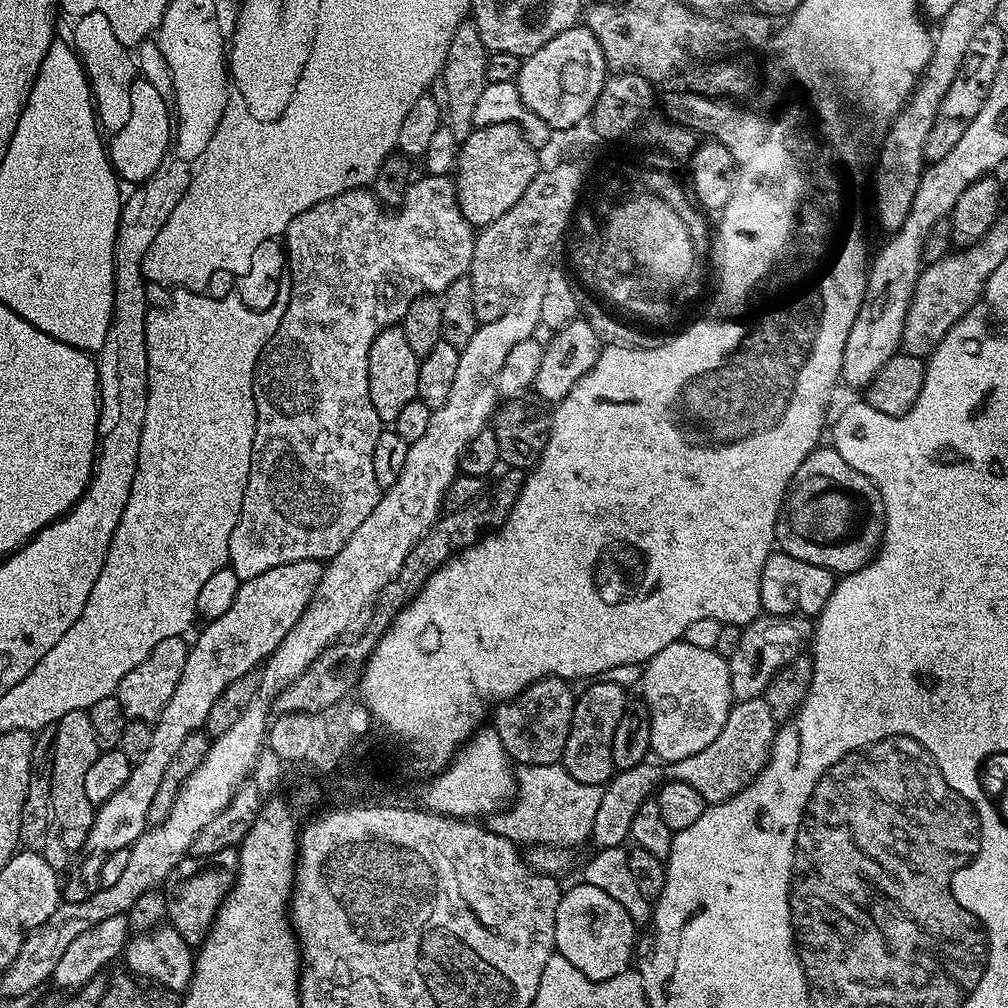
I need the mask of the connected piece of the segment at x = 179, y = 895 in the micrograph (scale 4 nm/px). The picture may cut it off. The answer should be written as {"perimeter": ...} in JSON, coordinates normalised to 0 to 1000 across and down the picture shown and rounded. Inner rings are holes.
{"perimeter":[[[234,841],[216,843],[216,847],[207,849],[186,848],[173,859],[165,874],[167,891],[166,914],[181,927],[188,938],[201,937],[203,929],[210,922],[218,897],[226,889],[230,877],[234,874],[238,846]]]}

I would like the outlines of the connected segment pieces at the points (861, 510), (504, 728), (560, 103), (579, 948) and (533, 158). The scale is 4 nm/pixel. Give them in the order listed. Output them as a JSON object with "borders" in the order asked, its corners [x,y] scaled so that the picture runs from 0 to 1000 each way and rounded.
{"borders":[[[[811,442],[811,444],[798,455],[796,462],[792,462],[792,466],[788,470],[780,493],[780,514],[775,514],[770,518],[770,540],[773,541],[777,547],[783,548],[785,552],[792,554],[796,558],[804,558],[808,562],[815,562],[819,565],[823,565],[826,569],[840,569],[842,567],[849,567],[853,563],[858,563],[858,562],[866,556],[869,549],[872,548],[877,535],[877,500],[873,497],[871,486],[865,481],[863,474],[851,470],[851,466],[847,466],[847,462],[843,462],[843,458],[839,458],[839,454],[835,454],[835,450],[831,450],[828,443],[817,443],[818,442]]],[[[545,671],[543,675],[527,679],[512,693],[491,699],[486,710],[486,718],[491,722],[505,754],[513,759],[526,760],[542,760],[559,755],[560,741],[565,728],[565,716],[569,712],[572,691],[567,683],[568,680],[564,676]]],[[[568,26],[519,57],[510,82],[516,100],[530,109],[530,113],[534,113],[545,127],[570,128],[575,123],[574,119],[584,114],[603,70],[597,48],[587,31],[578,26]]],[[[572,875],[567,882],[561,884],[554,895],[554,907],[550,911],[551,943],[565,958],[577,962],[586,972],[604,972],[613,966],[624,963],[633,940],[633,919],[593,879]]],[[[491,122],[489,125],[469,126],[467,132],[453,146],[452,166],[449,182],[452,185],[452,199],[459,215],[470,226],[479,226],[494,218],[500,210],[508,206],[522,188],[526,180],[536,168],[533,150],[520,138],[515,124],[510,122]]]]}

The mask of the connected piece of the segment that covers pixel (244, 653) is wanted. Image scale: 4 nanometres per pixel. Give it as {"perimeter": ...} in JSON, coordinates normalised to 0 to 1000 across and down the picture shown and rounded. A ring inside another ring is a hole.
{"perimeter":[[[297,556],[272,562],[272,565],[256,569],[256,573],[239,575],[231,600],[219,612],[207,614],[202,619],[202,628],[194,636],[189,636],[173,692],[165,696],[165,704],[161,704],[158,714],[154,715],[153,733],[145,748],[132,757],[125,780],[95,802],[95,811],[83,836],[88,846],[106,847],[122,841],[130,842],[131,836],[148,820],[149,796],[153,796],[157,776],[161,776],[161,768],[165,768],[165,760],[169,760],[181,736],[205,719],[208,700],[216,696],[220,685],[224,685],[228,677],[253,668],[278,640],[280,633],[288,629],[292,617],[300,613],[320,568],[318,557]]]}

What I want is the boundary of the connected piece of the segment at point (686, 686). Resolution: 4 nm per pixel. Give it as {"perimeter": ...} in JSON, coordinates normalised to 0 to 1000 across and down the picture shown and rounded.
{"perimeter":[[[678,635],[661,641],[640,658],[636,683],[645,710],[647,746],[658,757],[676,755],[704,740],[728,697],[721,654],[709,644],[693,644]]]}

